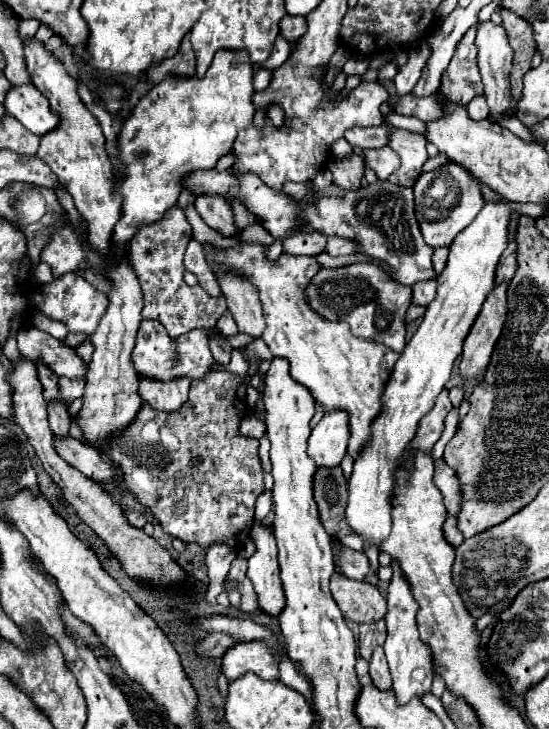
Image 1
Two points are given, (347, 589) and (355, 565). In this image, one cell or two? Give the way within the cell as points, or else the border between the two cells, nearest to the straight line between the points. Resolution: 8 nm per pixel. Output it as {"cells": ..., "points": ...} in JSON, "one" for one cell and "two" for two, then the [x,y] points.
{"cells":"two","points":[[341,573],[344,573],[344,575],[347,578],[350,578],[351,580],[368,582],[369,584],[378,587]]}

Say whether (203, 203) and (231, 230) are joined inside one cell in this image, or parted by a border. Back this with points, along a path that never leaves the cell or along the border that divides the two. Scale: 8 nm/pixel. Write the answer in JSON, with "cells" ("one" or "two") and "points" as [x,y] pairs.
{"cells":"one","points":[[213,219]]}

